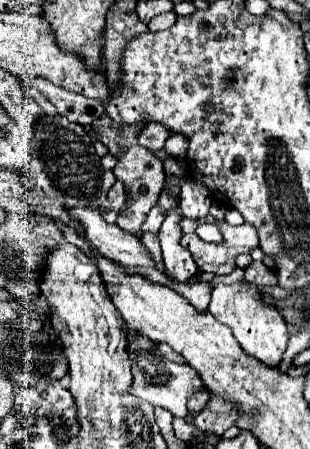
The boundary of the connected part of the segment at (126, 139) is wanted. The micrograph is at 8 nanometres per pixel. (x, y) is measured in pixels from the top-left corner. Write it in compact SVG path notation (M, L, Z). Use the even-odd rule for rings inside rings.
M102 115L98 121L94 121L92 129L100 135L100 143L104 143L108 147L108 151L118 159L118 163L112 171L114 171L116 179L120 179L126 187L126 205L120 211L120 215L116 219L116 225L120 229L128 231L128 233L140 233L140 225L144 223L146 213L156 205L158 195L164 187L166 175L164 175L162 161L158 157L154 157L152 151L142 149L136 143L140 127L138 129L126 129L126 125L114 125L106 115Z

